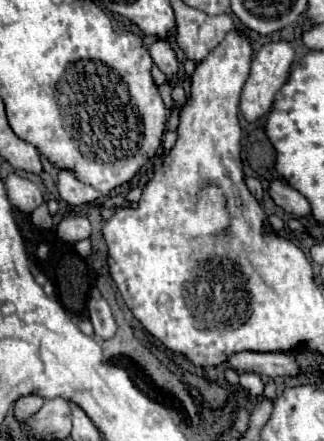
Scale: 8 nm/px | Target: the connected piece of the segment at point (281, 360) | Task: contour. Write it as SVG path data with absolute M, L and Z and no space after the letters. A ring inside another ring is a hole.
M235 352L229 356L227 366L231 366L237 372L255 372L255 374L265 374L265 376L291 376L299 372L299 366L295 358L289 358L283 352Z

